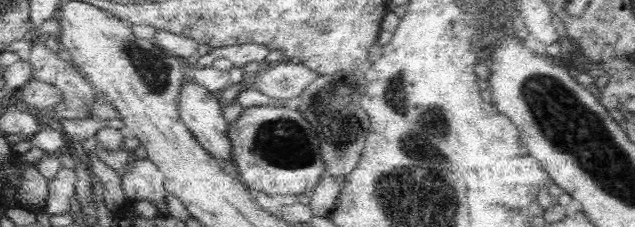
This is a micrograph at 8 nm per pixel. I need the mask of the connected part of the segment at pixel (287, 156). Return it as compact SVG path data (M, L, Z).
M254 106L242 110L238 120L233 126L227 128L227 137L232 145L233 166L237 171L237 180L242 180L243 185L255 190L276 196L285 195L287 200L293 200L299 194L308 194L318 185L324 173L324 159L320 155L320 141L310 125L298 110L290 110L286 106Z

